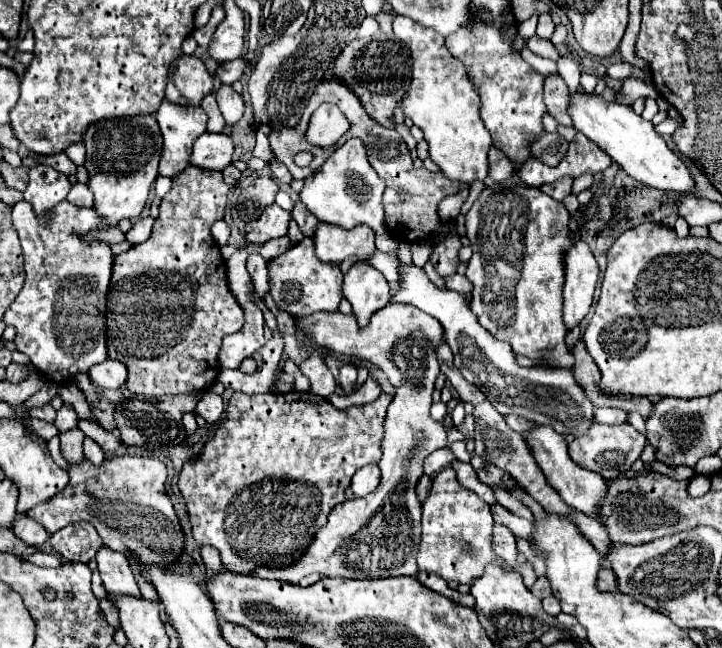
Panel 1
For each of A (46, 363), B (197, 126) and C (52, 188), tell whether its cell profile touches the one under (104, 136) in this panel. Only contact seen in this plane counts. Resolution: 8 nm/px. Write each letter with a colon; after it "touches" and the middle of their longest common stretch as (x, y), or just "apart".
A: touches (100, 215)
B: touches (163, 142)
C: apart

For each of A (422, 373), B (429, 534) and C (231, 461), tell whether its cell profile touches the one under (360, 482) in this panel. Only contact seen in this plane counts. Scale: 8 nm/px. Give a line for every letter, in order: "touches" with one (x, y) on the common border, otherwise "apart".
A: touches (377, 486)
B: apart
C: touches (358, 469)

